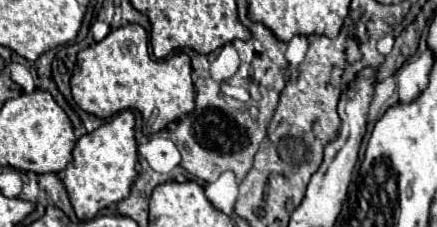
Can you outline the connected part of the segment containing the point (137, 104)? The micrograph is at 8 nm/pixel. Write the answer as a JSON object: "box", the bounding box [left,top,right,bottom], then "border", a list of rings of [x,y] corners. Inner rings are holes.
{"box":[69,25,195,135],"border":[[[125,25],[111,31],[103,41],[79,51],[73,75],[69,79],[75,103],[101,119],[117,111],[139,111],[143,117],[143,133],[155,135],[169,123],[179,121],[195,109],[195,89],[191,81],[191,61],[185,53],[169,59],[151,59],[147,33],[141,25]]]}

